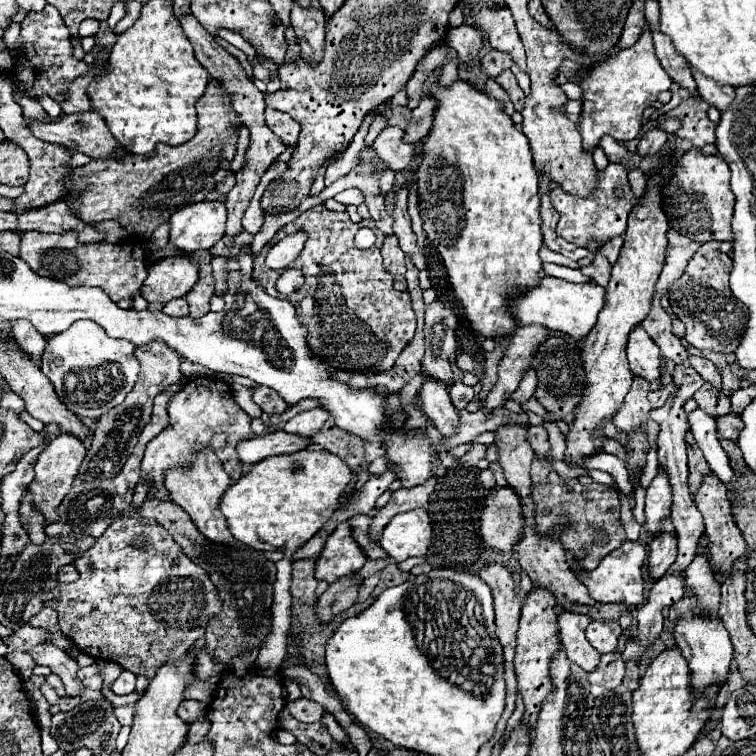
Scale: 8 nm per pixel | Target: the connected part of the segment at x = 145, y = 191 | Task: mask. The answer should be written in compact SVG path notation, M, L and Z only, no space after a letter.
M210 81L206 93L200 97L200 101L196 103L196 111L198 111L198 131L194 135L194 139L190 139L188 143L180 145L180 147L168 147L168 145L160 145L152 155L124 155L122 159L92 159L88 165L84 167L76 167L72 169L66 177L64 177L64 187L66 191L62 193L62 199L70 205L72 213L82 219L84 223L102 223L102 221L118 221L132 237L140 237L140 239L150 239L154 229L162 223L166 223L178 209L190 205L190 203L198 203L206 199L206 193L210 189L216 187L216 181L212 179L212 173L222 165L232 161L234 151L236 151L236 143L238 143L238 133L240 129L236 129L236 133L232 133L232 129L228 129L228 121L236 121L236 125L240 125L238 121L238 113L232 109L232 95L224 89L224 97L228 97L228 101L224 101L224 97L220 97L220 83L218 81Z

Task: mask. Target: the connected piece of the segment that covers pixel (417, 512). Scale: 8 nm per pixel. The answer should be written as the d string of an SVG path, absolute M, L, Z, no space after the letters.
M414 509L394 517L382 533L380 547L394 563L408 557L424 557L432 541L432 523L424 509Z

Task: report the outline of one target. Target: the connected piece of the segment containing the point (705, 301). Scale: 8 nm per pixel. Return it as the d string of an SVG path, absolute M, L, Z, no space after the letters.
M708 241L698 247L682 277L670 287L672 313L686 325L686 341L696 349L712 349L720 353L736 351L740 337L748 325L748 309L736 301L730 291L728 277L732 259L720 251L718 241Z

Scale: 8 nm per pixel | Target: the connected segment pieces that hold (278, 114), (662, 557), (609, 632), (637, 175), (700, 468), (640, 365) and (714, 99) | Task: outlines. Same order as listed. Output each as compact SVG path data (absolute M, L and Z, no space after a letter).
M266 107L266 125L282 139L286 147L294 147L300 135L300 125L286 113Z
M662 533L660 537L656 537L648 543L648 549L650 549L648 573L654 581L658 581L668 571L668 567L676 561L676 553L678 553L676 537Z
M592 621L586 629L586 637L590 645L600 653L616 651L620 635L622 635L622 627L618 625L618 621Z
M630 169L628 180L634 195L637 199L640 199L646 190L647 180L645 175L639 169Z
M690 431L686 435L686 443L688 443L688 487L690 487L690 497L694 499L700 485L702 485L704 473L708 475L710 467L708 467L708 463L704 459L700 447L694 443L694 437L692 437Z
M636 327L630 333L628 361L630 361L630 369L636 377L642 377L646 381L658 381L662 375L658 349L656 349L656 345L652 345L652 339L640 327Z
M692 69L692 75L696 79L696 85L698 85L698 93L704 101L708 101L710 105L714 105L716 109L724 111L728 109L728 105L732 103L732 97L734 97L734 87L732 85L722 85L722 83L716 83L708 77L704 77L698 69Z

